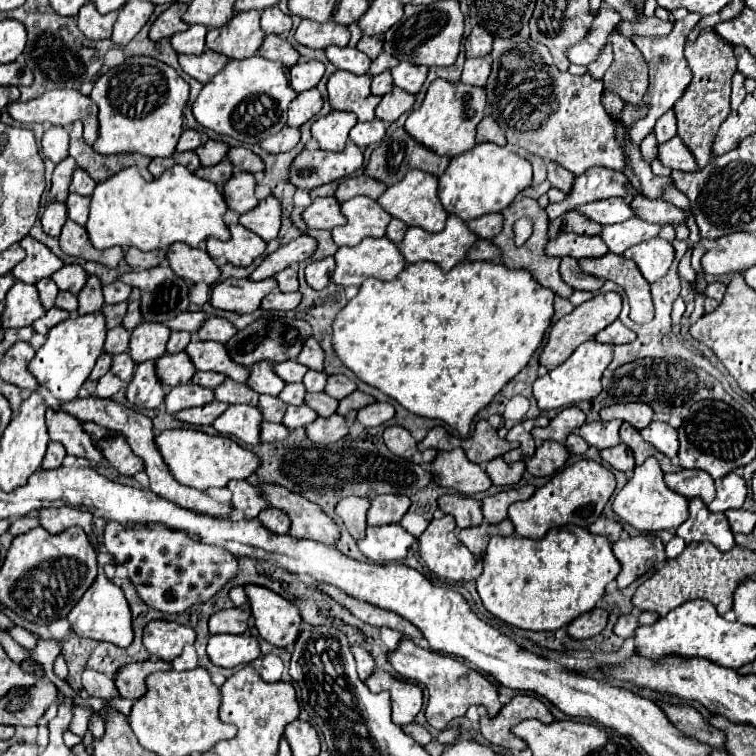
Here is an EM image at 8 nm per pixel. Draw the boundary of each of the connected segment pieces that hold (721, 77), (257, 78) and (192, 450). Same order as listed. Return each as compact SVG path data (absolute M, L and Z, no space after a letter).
M701 33L695 43L685 45L685 59L693 71L693 81L685 89L681 101L673 107L677 117L677 135L683 139L687 149L693 153L697 167L707 165L711 159L711 143L719 125L729 115L729 95L731 95L731 77L737 69L733 47L717 37L717 33Z
M259 55L243 61L231 59L221 73L203 85L199 97L193 103L193 115L201 127L229 135L243 145L255 145L285 127L287 107L295 95L297 93L287 81L283 63L269 61Z
M171 429L163 431L155 437L155 443L169 465L173 477L187 487L193 489L209 489L209 487L227 487L233 479L249 479L257 471L257 455L243 449L235 441L223 435L205 435L201 431L191 429Z

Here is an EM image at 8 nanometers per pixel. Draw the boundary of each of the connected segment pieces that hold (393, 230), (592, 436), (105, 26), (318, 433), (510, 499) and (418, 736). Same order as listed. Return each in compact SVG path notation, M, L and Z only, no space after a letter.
M391 219L385 237L389 237L389 241L393 241L393 243L401 243L401 239L405 237L405 231L407 231L407 227L403 225L403 221L399 221L399 219Z
M595 421L595 423L585 423L579 427L579 435L597 449L607 449L613 445L619 445L619 427L621 421Z
M87 3L81 7L79 15L79 31L87 37L87 39L93 39L93 41L99 41L99 39L107 39L111 37L111 29L113 29L113 23L117 19L117 13L107 13L107 15L101 15L93 3Z
M355 411L347 413L347 415L331 415L329 419L321 419L317 417L313 423L309 423L309 427L305 427L305 433L309 437L309 441L313 443L321 443L321 445L329 445L329 443L337 443L339 439L343 439L349 433L349 427L355 423Z
M515 485L515 487L509 487L505 491L499 491L497 495L485 497L481 503L485 521L487 523L501 523L503 519L507 519L509 505L515 501L529 499L533 495L533 491L535 491L533 485Z
M409 723L409 725L403 727L403 731L405 731L407 735L411 735L419 745L427 745L427 743L431 741L429 731L427 731L423 725L419 725L419 723Z

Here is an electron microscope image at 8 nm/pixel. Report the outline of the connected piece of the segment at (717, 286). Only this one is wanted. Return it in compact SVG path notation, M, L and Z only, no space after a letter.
M714 282L708 284L706 288L706 297L715 299L717 302L721 303L726 287L721 282Z

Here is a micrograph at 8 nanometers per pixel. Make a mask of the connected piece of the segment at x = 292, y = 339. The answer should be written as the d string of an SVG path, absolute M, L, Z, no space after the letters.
M263 317L257 319L255 323L251 323L249 327L237 331L229 343L225 345L229 351L229 357L245 367L251 367L257 361L271 361L271 363L283 363L287 359L295 359L303 347L303 343L311 337L311 329L309 323L303 319L295 319L295 317L283 317L279 321L271 319L271 317Z

